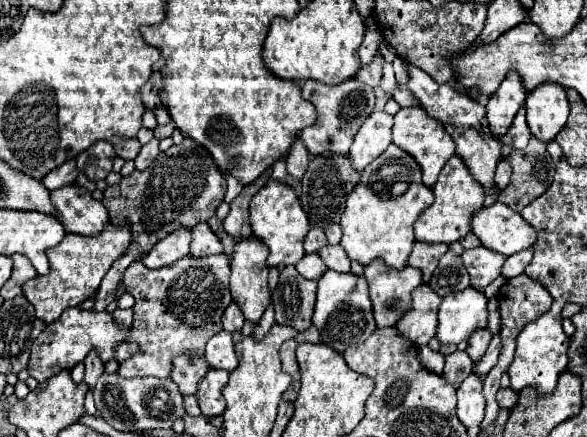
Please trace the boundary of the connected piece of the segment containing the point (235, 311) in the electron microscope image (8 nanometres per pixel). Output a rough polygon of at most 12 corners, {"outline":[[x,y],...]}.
{"outline":[[231,302],[223,312],[223,330],[243,328],[239,306]]}

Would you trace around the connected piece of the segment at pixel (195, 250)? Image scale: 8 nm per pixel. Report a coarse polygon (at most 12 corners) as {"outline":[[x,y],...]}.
{"outline":[[207,222],[193,230],[191,254],[209,256],[223,252],[219,238]]}

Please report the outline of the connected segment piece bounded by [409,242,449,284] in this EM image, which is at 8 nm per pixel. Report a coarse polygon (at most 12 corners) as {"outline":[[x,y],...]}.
{"outline":[[413,244],[409,266],[423,272],[427,284],[449,246]]}

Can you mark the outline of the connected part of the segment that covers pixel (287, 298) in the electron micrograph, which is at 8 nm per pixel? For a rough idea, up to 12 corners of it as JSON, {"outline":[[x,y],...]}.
{"outline":[[287,266],[271,294],[277,324],[307,330],[317,282]]}

